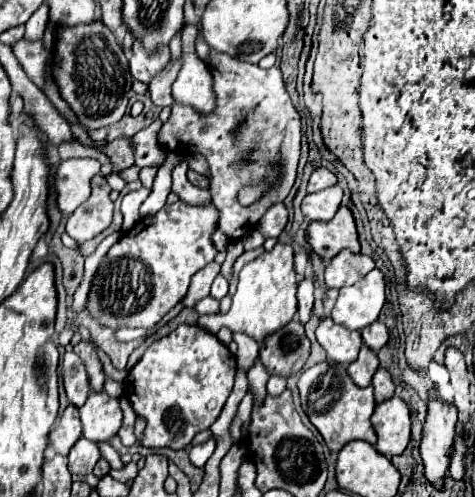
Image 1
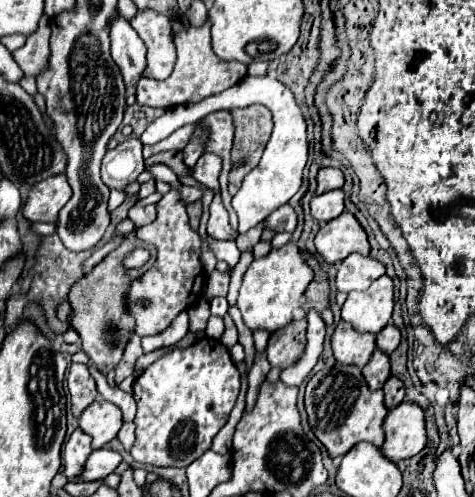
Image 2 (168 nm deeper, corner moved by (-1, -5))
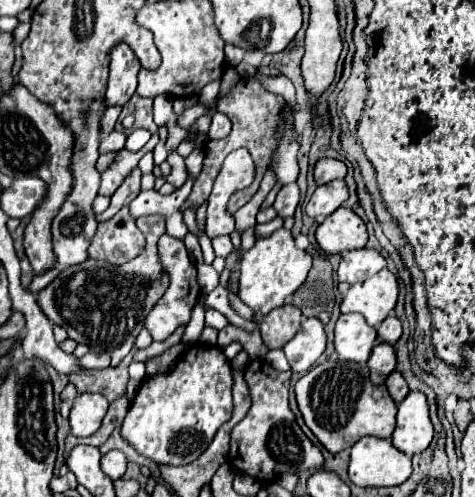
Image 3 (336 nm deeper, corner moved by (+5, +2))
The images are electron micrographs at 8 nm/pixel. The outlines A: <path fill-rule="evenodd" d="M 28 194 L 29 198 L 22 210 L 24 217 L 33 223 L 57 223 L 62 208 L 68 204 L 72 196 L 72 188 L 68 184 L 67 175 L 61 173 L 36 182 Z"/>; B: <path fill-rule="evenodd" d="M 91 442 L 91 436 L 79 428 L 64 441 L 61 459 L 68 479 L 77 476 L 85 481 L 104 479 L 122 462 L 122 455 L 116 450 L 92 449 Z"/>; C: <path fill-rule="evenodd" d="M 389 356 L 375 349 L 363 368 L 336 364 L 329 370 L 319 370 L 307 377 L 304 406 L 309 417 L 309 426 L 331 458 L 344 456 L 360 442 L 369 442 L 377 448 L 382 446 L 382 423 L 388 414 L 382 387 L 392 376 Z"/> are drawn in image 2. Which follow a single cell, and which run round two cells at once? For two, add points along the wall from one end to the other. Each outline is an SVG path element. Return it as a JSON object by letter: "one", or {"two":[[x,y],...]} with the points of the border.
{"A":"one","B":{"two":[[92,449],[85,462],[78,475]]},"C":{"two":[[362,368],[360,371],[366,385],[374,390],[381,389]]}}

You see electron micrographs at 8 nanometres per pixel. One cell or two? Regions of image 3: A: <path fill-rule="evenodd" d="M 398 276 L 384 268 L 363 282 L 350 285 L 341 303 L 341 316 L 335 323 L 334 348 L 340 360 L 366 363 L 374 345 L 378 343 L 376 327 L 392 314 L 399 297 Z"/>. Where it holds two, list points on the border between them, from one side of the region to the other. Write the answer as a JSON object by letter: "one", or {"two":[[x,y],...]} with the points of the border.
{"A":{"two":[[341,314],[357,312],[368,324],[375,328]]}}

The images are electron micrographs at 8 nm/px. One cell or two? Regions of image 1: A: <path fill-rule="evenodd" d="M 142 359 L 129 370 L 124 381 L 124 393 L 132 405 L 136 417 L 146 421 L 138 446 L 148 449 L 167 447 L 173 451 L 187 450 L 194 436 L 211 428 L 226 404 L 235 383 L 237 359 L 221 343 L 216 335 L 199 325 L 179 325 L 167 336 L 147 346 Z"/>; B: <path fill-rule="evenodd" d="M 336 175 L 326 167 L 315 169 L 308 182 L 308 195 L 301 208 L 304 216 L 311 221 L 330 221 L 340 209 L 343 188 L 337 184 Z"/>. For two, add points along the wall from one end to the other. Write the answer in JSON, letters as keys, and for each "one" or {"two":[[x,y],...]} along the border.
{"A":"one","B":{"two":[[336,184],[325,186],[308,194]]}}

